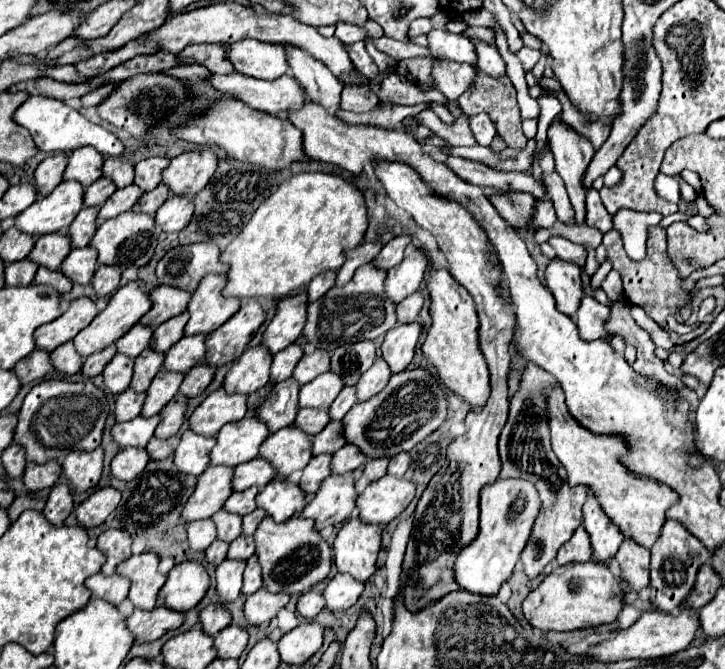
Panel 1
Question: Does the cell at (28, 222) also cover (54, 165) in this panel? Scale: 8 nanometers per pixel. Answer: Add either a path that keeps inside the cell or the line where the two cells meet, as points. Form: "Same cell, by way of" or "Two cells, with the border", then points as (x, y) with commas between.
Two cells, with the border (38, 197), (48, 196), (63, 181)

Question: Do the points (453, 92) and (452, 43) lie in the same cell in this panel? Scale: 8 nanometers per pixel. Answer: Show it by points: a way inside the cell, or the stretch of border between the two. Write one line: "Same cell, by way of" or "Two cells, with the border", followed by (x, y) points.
Two cells, with the border (434, 59), (440, 58), (454, 60), (455, 62), (472, 64), (475, 66)

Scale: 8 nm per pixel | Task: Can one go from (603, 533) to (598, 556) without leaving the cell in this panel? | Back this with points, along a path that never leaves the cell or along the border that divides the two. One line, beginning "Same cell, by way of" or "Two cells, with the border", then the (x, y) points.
Same cell, by way of (600, 545)

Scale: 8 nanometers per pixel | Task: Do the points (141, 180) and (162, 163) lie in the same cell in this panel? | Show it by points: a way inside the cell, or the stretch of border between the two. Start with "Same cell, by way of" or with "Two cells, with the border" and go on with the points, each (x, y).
Same cell, by way of (142, 183), (155, 176)

